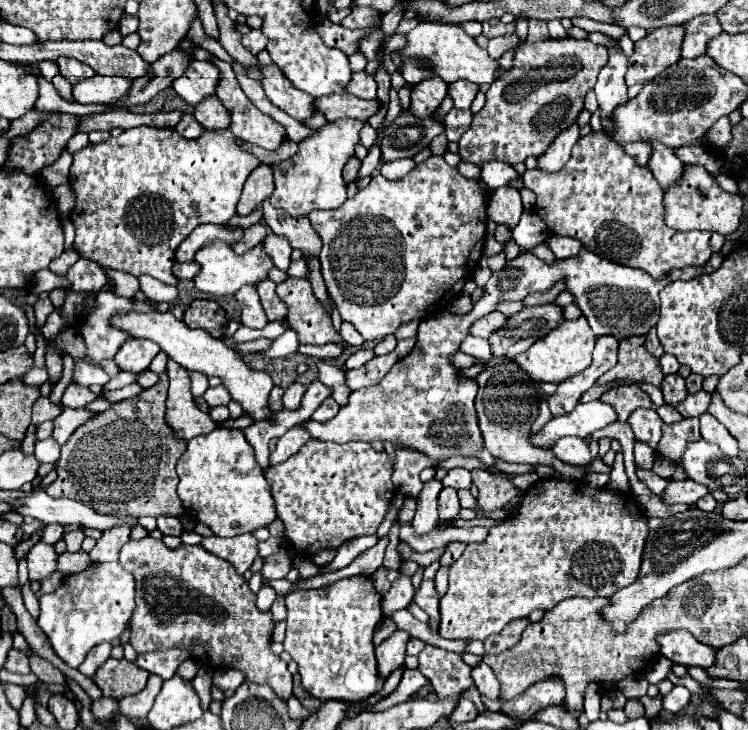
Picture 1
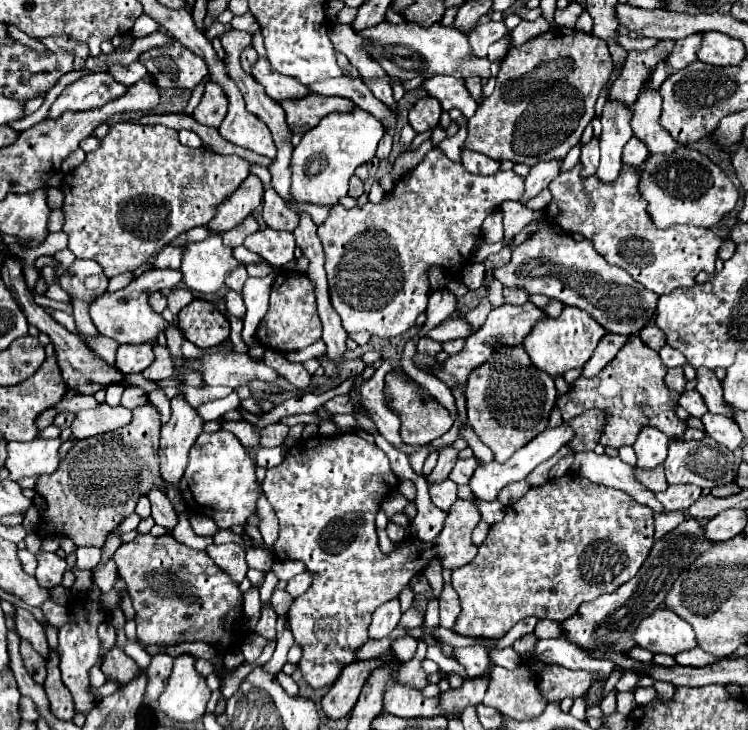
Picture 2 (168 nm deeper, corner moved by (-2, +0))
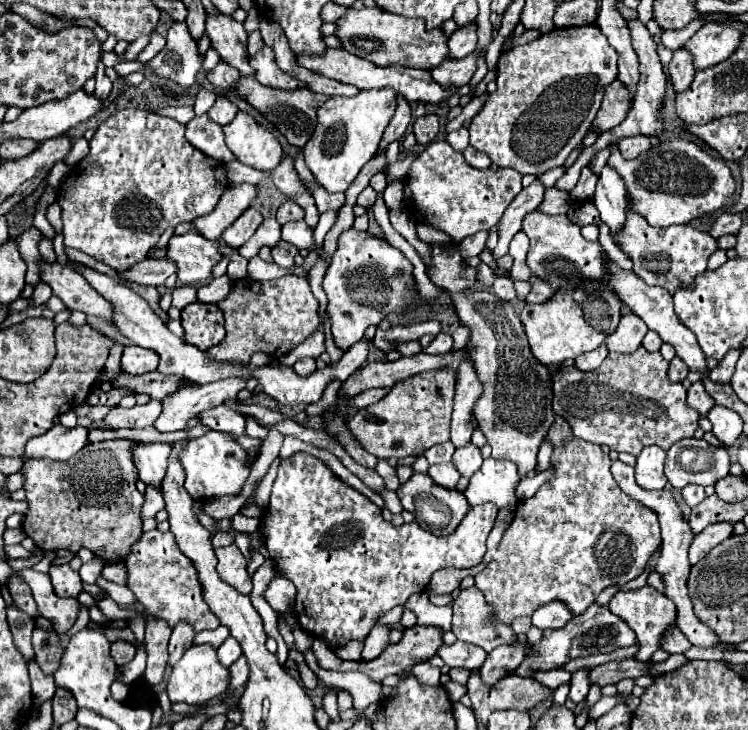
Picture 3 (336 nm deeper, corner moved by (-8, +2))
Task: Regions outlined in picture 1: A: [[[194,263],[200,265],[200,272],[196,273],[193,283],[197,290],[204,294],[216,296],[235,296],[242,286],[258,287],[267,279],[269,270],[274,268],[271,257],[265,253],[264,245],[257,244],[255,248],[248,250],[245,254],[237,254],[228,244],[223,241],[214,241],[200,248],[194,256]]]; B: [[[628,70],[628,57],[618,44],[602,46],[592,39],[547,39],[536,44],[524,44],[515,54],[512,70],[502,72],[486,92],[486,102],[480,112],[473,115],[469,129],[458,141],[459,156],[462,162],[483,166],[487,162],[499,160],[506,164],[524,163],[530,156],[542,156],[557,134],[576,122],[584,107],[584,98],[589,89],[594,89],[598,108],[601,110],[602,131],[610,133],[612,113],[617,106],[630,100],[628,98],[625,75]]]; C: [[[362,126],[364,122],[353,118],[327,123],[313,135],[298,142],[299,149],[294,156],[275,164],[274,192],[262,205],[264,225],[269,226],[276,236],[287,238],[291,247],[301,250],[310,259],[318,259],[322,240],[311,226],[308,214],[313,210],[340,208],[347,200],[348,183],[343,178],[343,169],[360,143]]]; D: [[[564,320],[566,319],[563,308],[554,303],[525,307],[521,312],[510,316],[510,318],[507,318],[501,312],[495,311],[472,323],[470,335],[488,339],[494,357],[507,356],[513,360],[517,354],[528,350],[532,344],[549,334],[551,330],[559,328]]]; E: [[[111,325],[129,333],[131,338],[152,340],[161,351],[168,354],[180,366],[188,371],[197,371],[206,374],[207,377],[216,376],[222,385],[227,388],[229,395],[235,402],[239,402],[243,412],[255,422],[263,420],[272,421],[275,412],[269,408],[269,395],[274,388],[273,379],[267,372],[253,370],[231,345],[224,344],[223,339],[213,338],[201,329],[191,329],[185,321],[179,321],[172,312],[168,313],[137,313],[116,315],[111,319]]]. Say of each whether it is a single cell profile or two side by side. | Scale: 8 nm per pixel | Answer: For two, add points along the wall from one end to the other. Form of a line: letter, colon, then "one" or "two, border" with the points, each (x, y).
A: one
B: two, border (607, 47), (607, 60), (596, 75), (594, 88)
C: two, border (268, 200), (275, 207), (284, 209), (293, 216), (307, 216)
D: two, border (508, 318), (504, 325), (487, 338)
E: one

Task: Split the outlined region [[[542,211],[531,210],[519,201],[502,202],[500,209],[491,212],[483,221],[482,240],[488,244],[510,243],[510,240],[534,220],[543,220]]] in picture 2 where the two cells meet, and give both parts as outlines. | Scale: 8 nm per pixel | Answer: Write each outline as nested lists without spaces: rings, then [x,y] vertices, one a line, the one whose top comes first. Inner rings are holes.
[[[513,200],[502,202],[500,210],[503,215],[504,242],[506,244],[510,243],[510,240],[528,224],[534,220],[543,220],[544,217],[542,211],[531,210],[527,205],[520,205],[519,201]]]
[[[500,209],[491,212],[483,221],[482,240],[488,244],[504,242],[503,215]]]

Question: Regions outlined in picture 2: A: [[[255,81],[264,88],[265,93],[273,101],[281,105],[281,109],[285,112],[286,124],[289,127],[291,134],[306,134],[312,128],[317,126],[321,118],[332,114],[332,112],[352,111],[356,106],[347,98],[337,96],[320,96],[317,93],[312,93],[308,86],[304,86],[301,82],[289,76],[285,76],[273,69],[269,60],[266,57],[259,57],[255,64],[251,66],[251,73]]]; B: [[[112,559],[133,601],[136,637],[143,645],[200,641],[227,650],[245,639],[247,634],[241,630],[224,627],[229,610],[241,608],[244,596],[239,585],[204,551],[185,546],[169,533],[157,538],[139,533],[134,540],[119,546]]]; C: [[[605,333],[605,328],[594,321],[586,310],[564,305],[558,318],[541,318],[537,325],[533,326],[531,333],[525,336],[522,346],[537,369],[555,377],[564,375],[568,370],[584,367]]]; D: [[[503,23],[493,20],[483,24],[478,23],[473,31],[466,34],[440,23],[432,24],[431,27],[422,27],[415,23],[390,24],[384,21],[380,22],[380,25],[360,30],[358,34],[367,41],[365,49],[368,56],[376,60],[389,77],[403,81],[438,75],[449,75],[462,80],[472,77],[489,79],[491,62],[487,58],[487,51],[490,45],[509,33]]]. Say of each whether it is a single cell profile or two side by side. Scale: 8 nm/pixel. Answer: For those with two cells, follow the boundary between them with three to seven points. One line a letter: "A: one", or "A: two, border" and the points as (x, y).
A: two, border (311, 93), (309, 92), (302, 97), (285, 98), (278, 102)
B: one
C: one
D: two, border (467, 34), (471, 52), (477, 57), (486, 57)

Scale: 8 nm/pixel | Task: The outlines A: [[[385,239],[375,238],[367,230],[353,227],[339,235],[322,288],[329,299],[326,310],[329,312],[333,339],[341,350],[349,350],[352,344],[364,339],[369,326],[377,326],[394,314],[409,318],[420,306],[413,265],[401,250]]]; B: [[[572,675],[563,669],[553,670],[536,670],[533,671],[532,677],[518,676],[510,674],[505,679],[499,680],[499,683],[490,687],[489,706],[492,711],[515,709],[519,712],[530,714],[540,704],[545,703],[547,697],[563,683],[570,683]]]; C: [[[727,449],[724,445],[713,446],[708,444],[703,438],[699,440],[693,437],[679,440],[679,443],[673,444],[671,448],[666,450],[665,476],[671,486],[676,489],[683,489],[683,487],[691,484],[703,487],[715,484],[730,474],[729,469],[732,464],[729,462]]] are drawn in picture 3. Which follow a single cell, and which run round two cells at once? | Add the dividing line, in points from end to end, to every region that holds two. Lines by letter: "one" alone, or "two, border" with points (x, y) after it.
A: one
B: two, border (532, 677), (543, 684), (553, 691)
C: one

